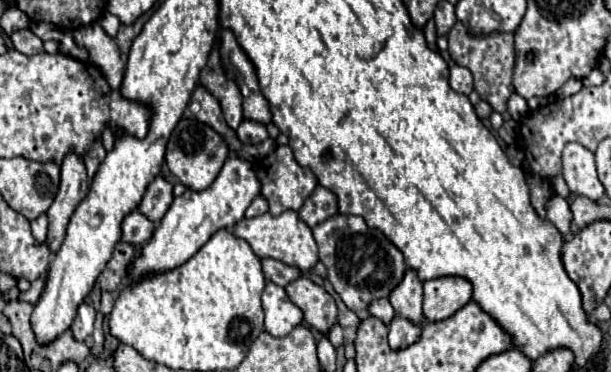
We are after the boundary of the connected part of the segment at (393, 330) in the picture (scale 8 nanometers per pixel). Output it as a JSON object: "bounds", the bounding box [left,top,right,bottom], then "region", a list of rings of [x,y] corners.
{"bounds":[389,315,423,351],"region":[[[397,315],[389,325],[389,345],[391,345],[391,349],[399,351],[399,349],[405,349],[407,345],[413,345],[415,341],[419,341],[421,331],[423,329],[419,325],[411,323],[409,319],[401,319]]]}

